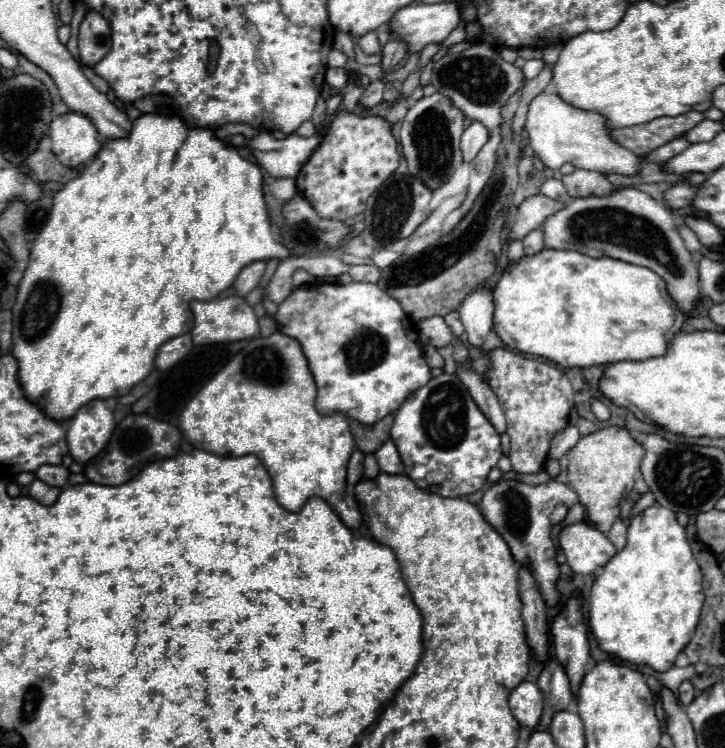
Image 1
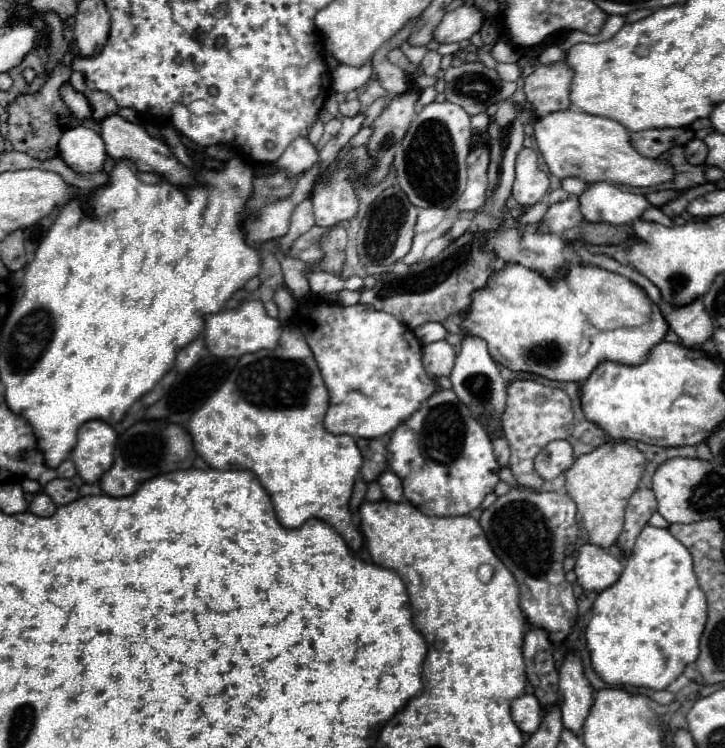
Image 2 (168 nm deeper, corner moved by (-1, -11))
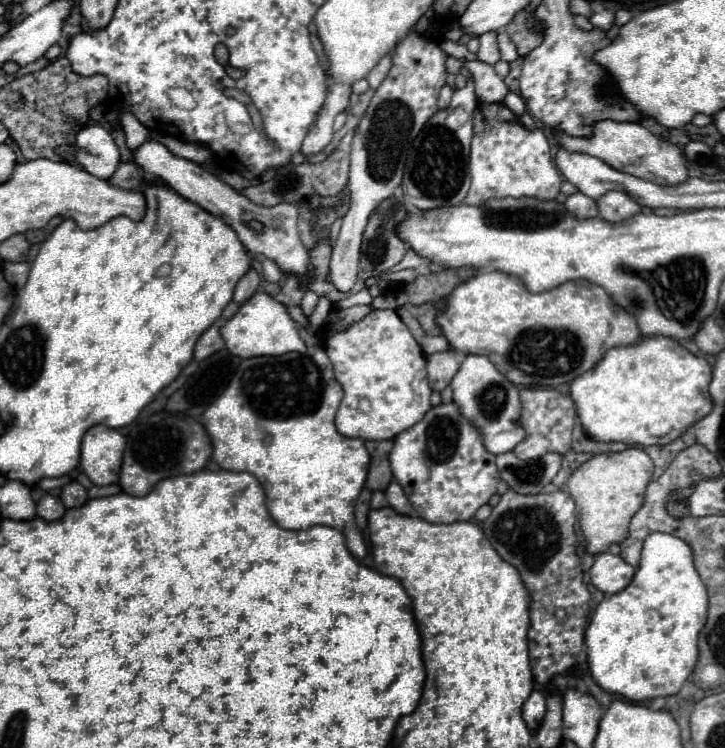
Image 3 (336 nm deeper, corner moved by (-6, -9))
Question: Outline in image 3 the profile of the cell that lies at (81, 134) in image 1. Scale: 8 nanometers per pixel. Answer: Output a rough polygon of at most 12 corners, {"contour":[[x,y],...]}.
{"contour":[[100,123],[76,135],[76,161],[98,179],[120,165],[114,137]]}

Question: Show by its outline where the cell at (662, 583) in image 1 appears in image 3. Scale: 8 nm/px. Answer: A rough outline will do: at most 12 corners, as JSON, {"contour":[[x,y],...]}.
{"contour":[[644,541],[586,627],[594,681],[628,701],[676,695],[708,595],[690,547]]}

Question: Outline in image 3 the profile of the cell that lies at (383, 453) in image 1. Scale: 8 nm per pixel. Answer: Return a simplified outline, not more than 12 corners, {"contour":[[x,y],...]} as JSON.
{"contour":[[396,481],[386,489],[390,507],[400,515],[414,513]]}

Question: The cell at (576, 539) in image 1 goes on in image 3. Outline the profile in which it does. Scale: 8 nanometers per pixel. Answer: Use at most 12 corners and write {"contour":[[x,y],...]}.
{"contour":[[596,555],[592,585],[606,595],[622,591],[636,569],[620,555]]}

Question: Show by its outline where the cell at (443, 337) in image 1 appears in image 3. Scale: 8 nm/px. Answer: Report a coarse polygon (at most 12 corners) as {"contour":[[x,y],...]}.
{"contour":[[452,349],[428,357],[432,391],[450,385],[460,369]]}

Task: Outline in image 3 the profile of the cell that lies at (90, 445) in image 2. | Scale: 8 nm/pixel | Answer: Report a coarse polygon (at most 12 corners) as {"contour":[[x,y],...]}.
{"contour":[[96,425],[80,467],[94,485],[118,481],[126,437]]}

